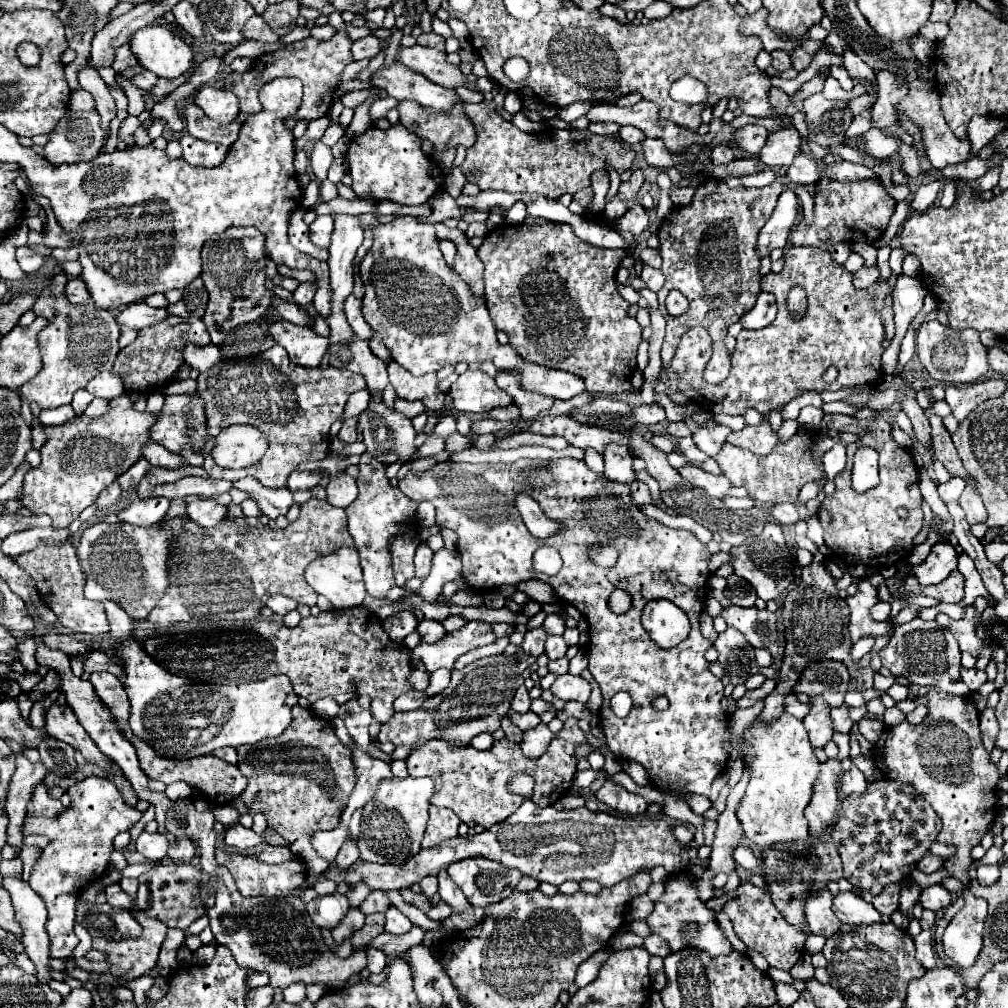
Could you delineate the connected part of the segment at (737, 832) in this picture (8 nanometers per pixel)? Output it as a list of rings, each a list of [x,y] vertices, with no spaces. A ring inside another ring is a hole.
[[[749,765],[743,767],[743,777],[739,783],[731,789],[727,797],[727,807],[717,819],[717,831],[715,831],[715,841],[713,841],[713,853],[709,857],[709,869],[713,873],[731,873],[735,869],[733,861],[733,851],[743,839],[743,829],[741,823],[737,821],[737,805],[741,803],[741,797],[745,795],[749,783]]]

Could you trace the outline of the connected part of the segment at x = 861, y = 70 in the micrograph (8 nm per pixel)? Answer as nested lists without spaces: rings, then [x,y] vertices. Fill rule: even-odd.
[[[845,49],[845,51],[843,51],[843,65],[845,65],[849,77],[851,77],[855,83],[857,83],[859,79],[875,81],[873,69],[869,69],[869,65],[865,65],[865,61],[861,61],[861,57],[857,57],[857,53],[853,53],[853,49]]]

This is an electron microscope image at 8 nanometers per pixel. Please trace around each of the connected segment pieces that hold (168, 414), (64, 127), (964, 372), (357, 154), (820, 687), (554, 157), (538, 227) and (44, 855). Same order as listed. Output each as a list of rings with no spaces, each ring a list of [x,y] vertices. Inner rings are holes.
[[[167,395],[159,419],[151,429],[151,439],[171,453],[193,447],[201,453],[209,433],[205,427],[205,407],[199,395]]]
[[[97,111],[71,113],[67,121],[59,123],[51,131],[43,155],[47,161],[53,161],[53,165],[89,161],[99,155],[105,135],[107,131],[101,129]]]
[[[937,319],[925,321],[917,331],[917,355],[921,365],[929,371],[929,375],[945,385],[959,383],[975,383],[991,375],[991,365],[987,361],[987,347],[979,341],[979,333],[975,329],[953,331],[951,327],[941,325]]]
[[[401,123],[393,125],[387,131],[369,127],[363,135],[355,137],[349,143],[347,165],[349,165],[349,175],[353,179],[351,187],[357,193],[357,197],[361,197],[361,199],[391,199],[391,201],[397,201],[399,205],[423,205],[429,197],[433,197],[441,189],[441,183],[445,179],[441,169],[421,151],[421,139],[415,133],[407,131]]]
[[[819,661],[807,667],[795,685],[795,693],[805,693],[807,697],[823,697],[829,707],[841,707],[843,695],[847,693],[849,673],[839,661]]]
[[[487,101],[479,105],[463,103],[465,113],[471,117],[477,129],[477,141],[467,149],[467,157],[461,165],[465,177],[479,185],[483,191],[529,191],[541,193],[545,197],[559,197],[563,193],[575,193],[589,185],[589,177],[597,169],[607,169],[609,165],[623,173],[631,167],[635,151],[615,141],[613,137],[593,135],[591,131],[575,129],[543,129],[539,133],[523,133],[513,123],[505,121]],[[477,171],[477,173],[475,173]]]
[[[527,217],[527,221],[523,225],[508,226],[500,225],[489,232],[489,235],[483,239],[481,247],[477,249],[479,259],[485,263],[485,299],[487,299],[487,309],[489,315],[495,323],[495,327],[503,333],[509,335],[509,345],[521,355],[525,357],[525,361],[549,367],[549,369],[561,369],[561,371],[569,371],[577,377],[581,377],[587,385],[587,391],[597,393],[597,395],[609,395],[609,393],[623,393],[623,391],[633,391],[631,387],[631,373],[637,367],[637,347],[641,343],[641,325],[637,323],[635,317],[627,315],[629,303],[621,297],[619,289],[617,289],[617,281],[615,281],[615,271],[619,269],[621,259],[627,257],[627,249],[599,249],[593,245],[583,243],[575,233],[573,227],[566,223],[553,223],[546,219]]]
[[[87,777],[79,785],[69,787],[71,807],[57,817],[31,817],[27,815],[21,833],[23,835],[45,835],[49,845],[41,851],[39,863],[33,867],[29,885],[35,893],[41,895],[49,911],[47,933],[51,939],[51,957],[69,957],[79,945],[77,935],[73,933],[75,921],[75,903],[79,889],[87,883],[97,881],[107,865],[113,851],[113,837],[121,831],[129,831],[139,819],[141,811],[133,805],[125,805],[121,791],[105,777]]]

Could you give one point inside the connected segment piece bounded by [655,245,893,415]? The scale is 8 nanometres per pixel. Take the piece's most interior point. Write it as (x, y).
(843, 326)

